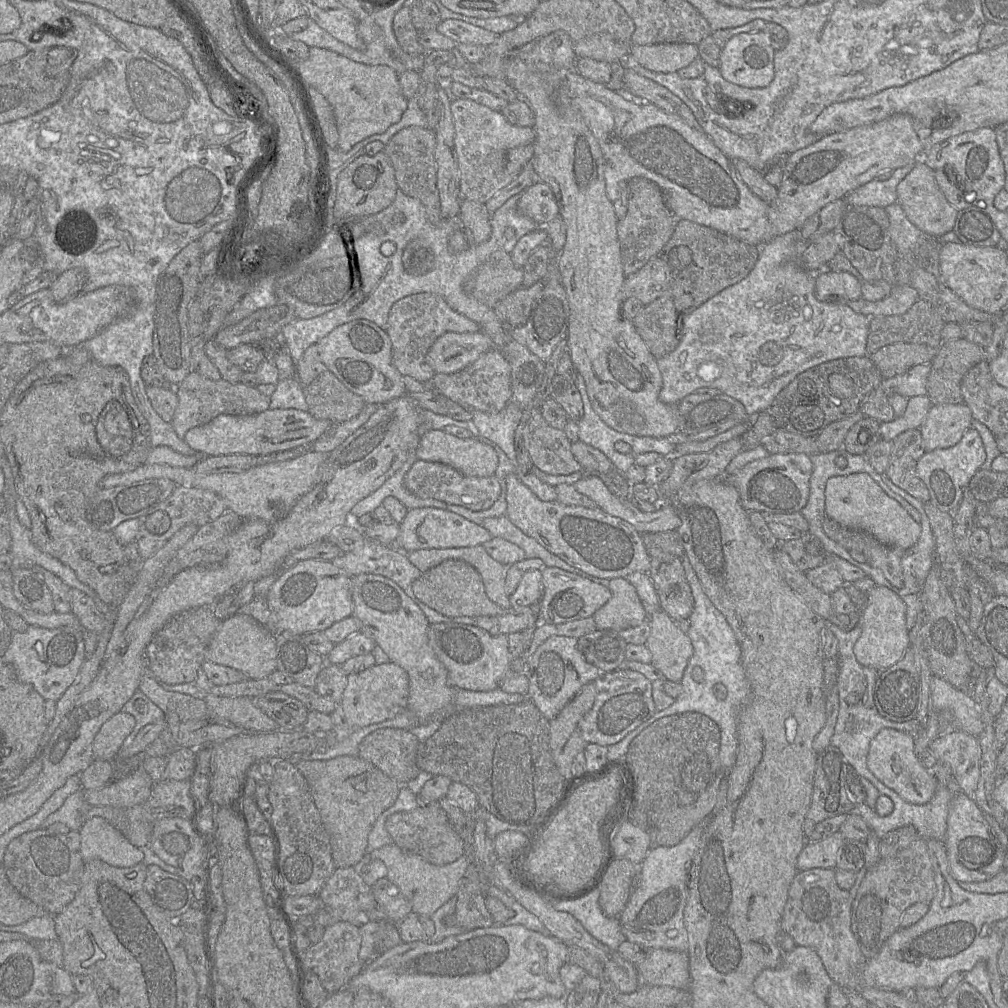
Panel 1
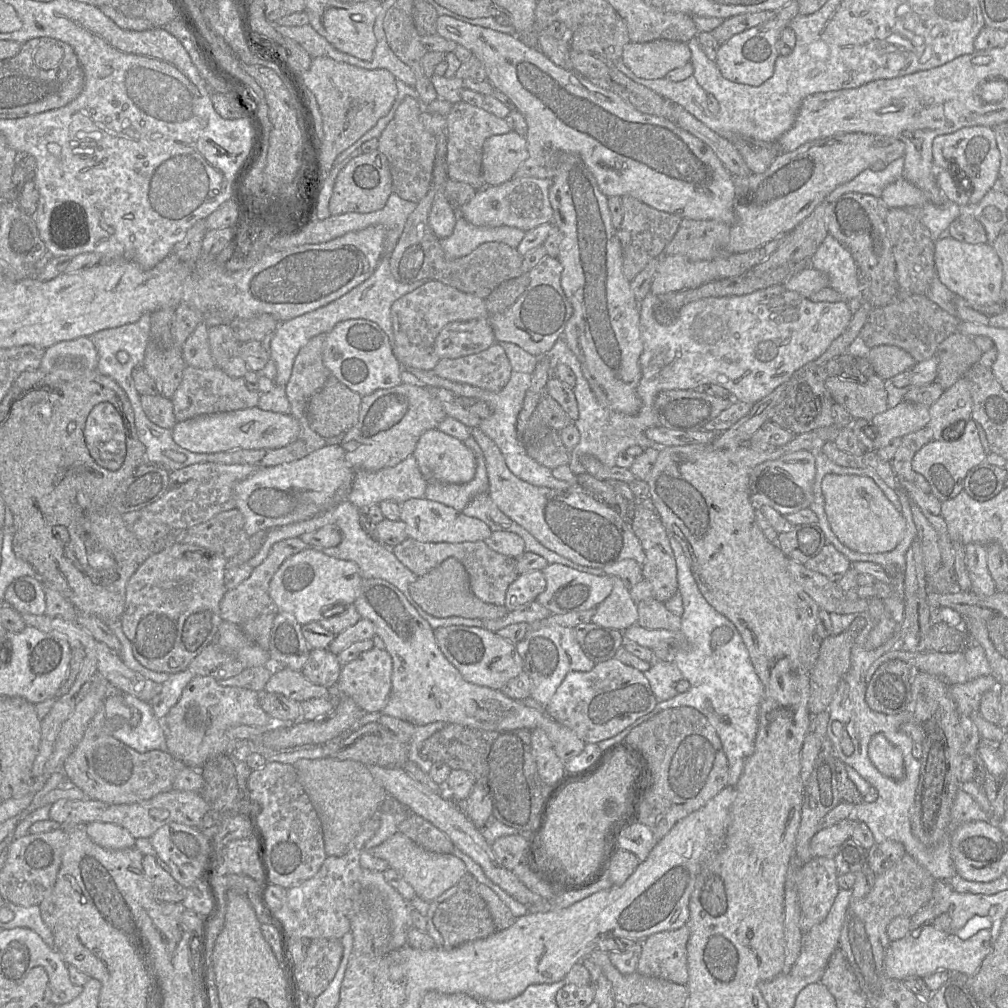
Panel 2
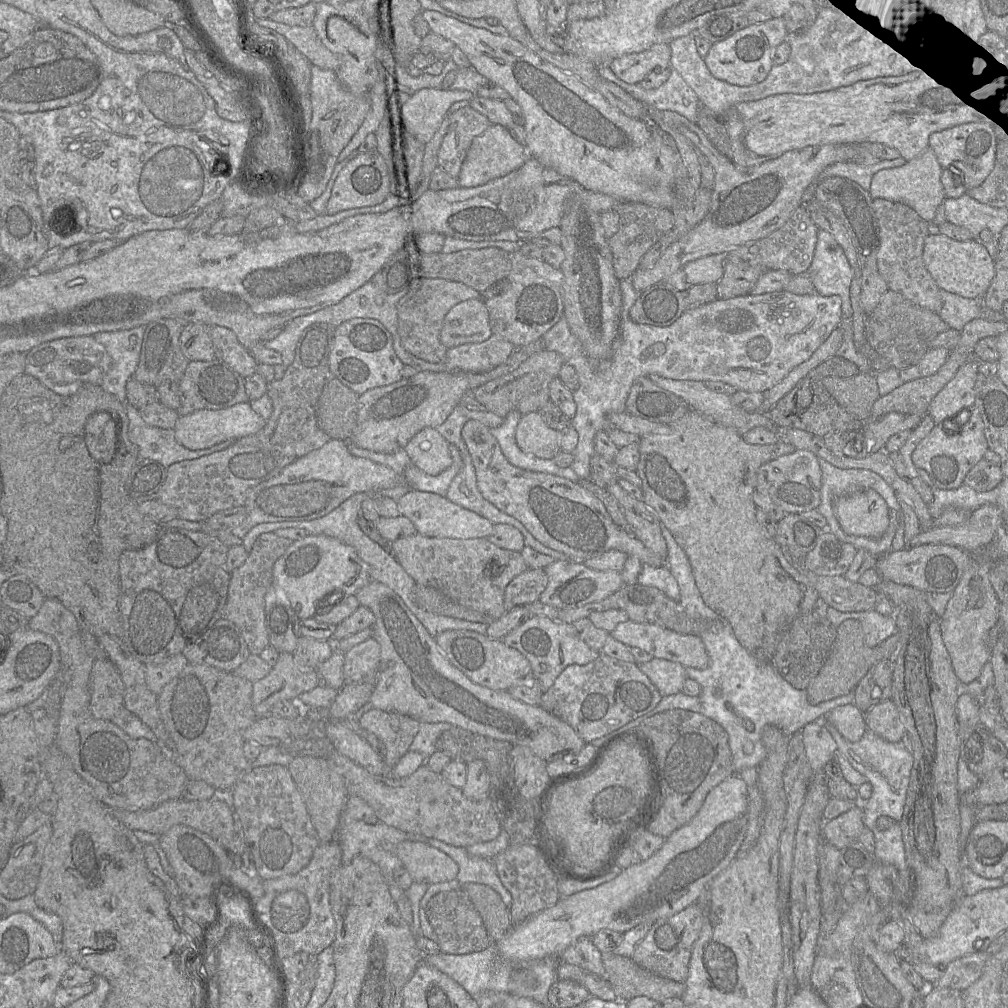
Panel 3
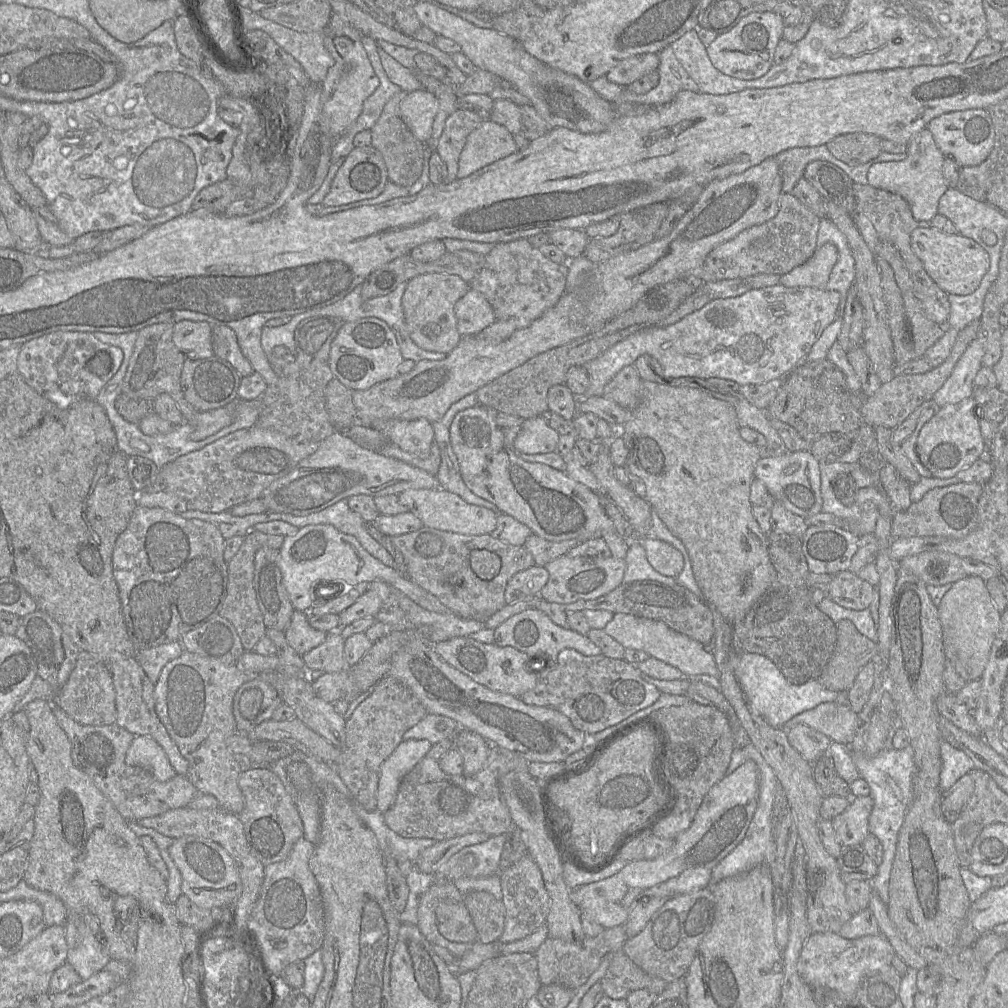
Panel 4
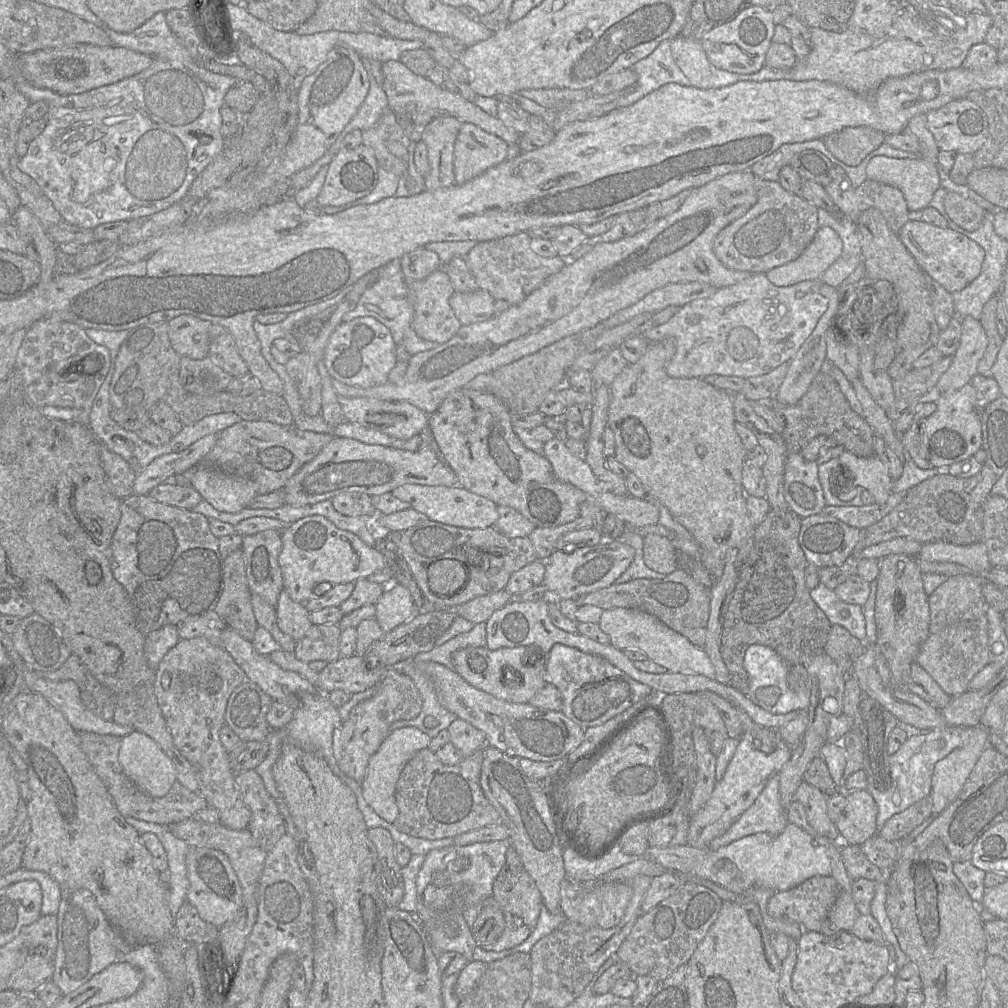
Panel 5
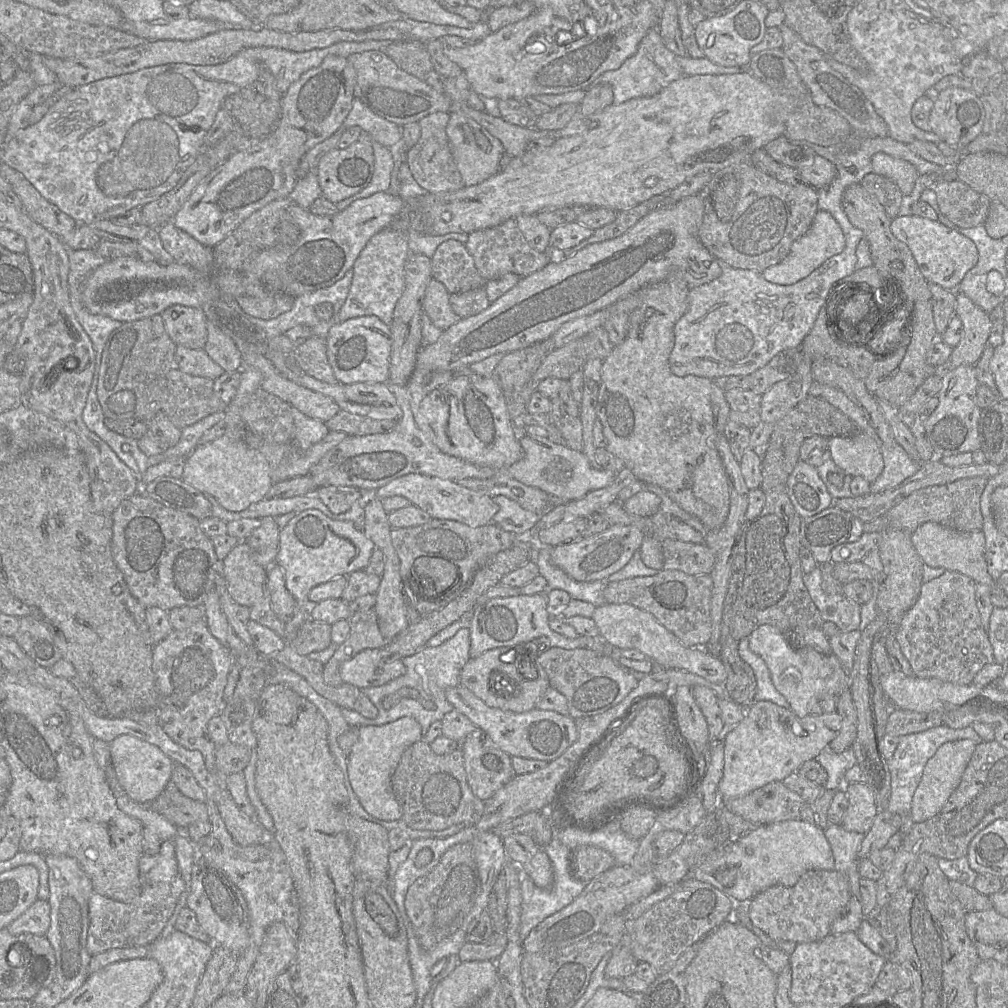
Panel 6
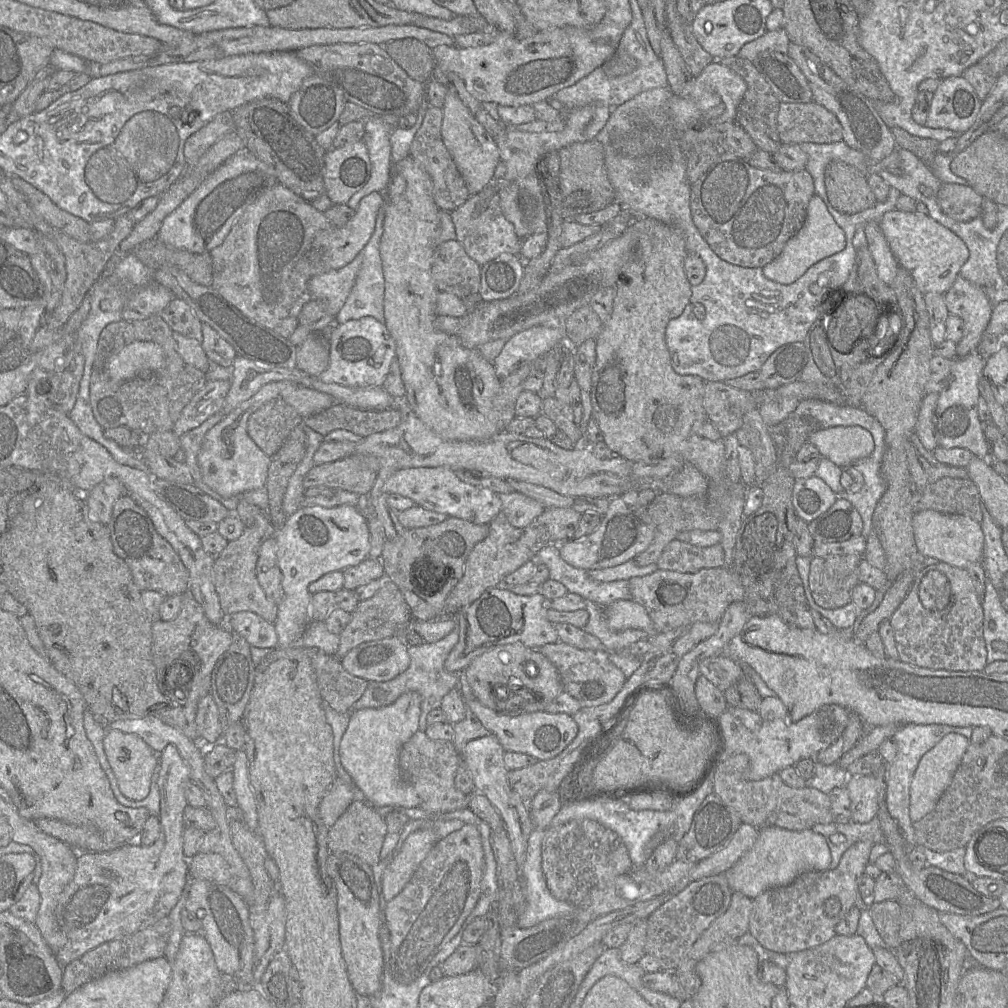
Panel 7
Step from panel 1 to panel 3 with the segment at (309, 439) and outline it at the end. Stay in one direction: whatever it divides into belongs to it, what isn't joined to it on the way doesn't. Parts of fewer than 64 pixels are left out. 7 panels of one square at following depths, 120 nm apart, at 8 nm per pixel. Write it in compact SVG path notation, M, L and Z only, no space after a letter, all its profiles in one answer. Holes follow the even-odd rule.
M249 402L235 404L231 407L210 410L203 409L191 414L179 416L174 427L176 441L189 450L201 450L226 441L239 440L260 431L266 421L250 406Z

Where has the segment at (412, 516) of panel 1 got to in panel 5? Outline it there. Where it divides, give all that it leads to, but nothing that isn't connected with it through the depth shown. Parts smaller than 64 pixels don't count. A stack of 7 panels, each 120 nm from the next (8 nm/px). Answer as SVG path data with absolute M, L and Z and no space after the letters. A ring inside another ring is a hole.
M404 484L391 491L401 501L408 502L414 510L425 514L429 520L446 525L484 529L493 527L499 518L497 505L489 499L477 495L460 485L428 486L419 484Z

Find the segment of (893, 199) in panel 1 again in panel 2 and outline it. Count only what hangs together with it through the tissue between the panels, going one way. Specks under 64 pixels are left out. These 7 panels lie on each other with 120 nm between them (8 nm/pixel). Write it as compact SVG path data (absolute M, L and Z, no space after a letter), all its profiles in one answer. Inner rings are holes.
M902 156L880 171L873 171L871 168L865 169L851 181L834 189L823 202L831 204L839 199L843 194L857 192L869 194L881 198L886 186L902 177L905 164L905 156Z

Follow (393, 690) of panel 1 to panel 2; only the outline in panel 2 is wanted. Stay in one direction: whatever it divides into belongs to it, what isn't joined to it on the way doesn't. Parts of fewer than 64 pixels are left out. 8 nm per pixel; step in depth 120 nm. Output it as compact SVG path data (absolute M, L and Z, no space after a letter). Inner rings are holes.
M373 647L342 666L338 686L365 713L381 713L391 692L392 668L388 652Z

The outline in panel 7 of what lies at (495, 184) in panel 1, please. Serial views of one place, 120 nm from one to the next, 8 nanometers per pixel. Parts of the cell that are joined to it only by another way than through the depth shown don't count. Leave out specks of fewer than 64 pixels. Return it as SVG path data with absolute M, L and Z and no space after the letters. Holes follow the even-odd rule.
M429 107L426 110L421 126L411 143L409 155L429 174L433 184L433 198L437 207L442 211L451 212L462 205L470 195L452 157L442 142L442 118L442 108Z

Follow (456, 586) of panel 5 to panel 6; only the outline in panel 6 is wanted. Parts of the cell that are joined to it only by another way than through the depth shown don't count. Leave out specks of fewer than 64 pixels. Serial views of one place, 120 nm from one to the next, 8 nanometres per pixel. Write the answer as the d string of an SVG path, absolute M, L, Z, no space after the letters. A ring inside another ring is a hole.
M426 556L418 557L414 561L411 572L419 584L419 593L437 595L437 600L443 592L453 586L458 576L457 567L451 562Z

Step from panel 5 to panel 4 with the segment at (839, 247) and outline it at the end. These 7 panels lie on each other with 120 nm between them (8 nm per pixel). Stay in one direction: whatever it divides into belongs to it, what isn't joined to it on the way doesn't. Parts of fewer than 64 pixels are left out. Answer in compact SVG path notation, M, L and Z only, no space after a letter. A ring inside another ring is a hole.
M826 243L817 248L810 259L802 265L792 269L790 272L780 276L780 284L786 287L810 286L826 289L830 274L838 260L838 250L832 243Z

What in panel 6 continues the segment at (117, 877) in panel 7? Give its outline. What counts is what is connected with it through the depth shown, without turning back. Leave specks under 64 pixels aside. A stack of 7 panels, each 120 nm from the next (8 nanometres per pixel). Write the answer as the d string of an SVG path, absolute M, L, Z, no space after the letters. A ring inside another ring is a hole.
M163 841L158 854L140 857L139 878L141 893L131 903L118 902L97 893L90 898L87 950L91 955L116 948L150 946L161 937L185 889L172 841Z

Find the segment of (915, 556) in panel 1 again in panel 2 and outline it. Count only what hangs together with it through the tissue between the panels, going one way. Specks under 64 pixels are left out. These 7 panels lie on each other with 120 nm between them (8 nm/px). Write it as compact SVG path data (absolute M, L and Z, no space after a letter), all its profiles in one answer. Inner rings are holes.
M897 490L900 503L901 514L906 522L906 529L902 540L891 551L875 554L863 554L853 551L843 545L837 536L832 531L829 523L828 528L824 519L823 524L820 524L820 528L823 530L827 539L831 544L843 555L845 555L851 562L855 561L867 561L879 564L885 571L892 577L891 586L895 587L899 593L903 595L904 589L904 573L906 570L906 552L911 543L917 538L917 529L913 520L912 511L910 508L911 499L909 495L903 490Z

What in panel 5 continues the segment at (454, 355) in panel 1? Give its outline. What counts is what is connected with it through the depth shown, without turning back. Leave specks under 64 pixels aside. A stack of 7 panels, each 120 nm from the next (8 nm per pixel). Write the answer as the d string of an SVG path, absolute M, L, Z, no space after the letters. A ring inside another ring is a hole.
M478 289L474 292L455 292L449 300L455 316L462 325L471 325L486 321L495 315L492 295Z

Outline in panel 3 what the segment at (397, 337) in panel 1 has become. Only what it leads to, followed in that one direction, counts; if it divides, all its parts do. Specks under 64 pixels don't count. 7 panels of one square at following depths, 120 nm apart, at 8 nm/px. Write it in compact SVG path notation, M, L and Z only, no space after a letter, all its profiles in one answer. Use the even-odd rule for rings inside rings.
M440 278L413 279L408 293L397 303L398 333L403 347L427 362L443 362L448 349L440 341L440 332L446 315L455 305L479 298L482 298L480 292L460 282Z

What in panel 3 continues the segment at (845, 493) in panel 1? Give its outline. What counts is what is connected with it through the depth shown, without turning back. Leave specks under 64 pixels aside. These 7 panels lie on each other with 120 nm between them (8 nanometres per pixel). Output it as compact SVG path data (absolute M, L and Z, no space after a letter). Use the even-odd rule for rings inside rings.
M873 489L838 496L834 511L842 530L849 535L877 538L890 524L890 509Z

